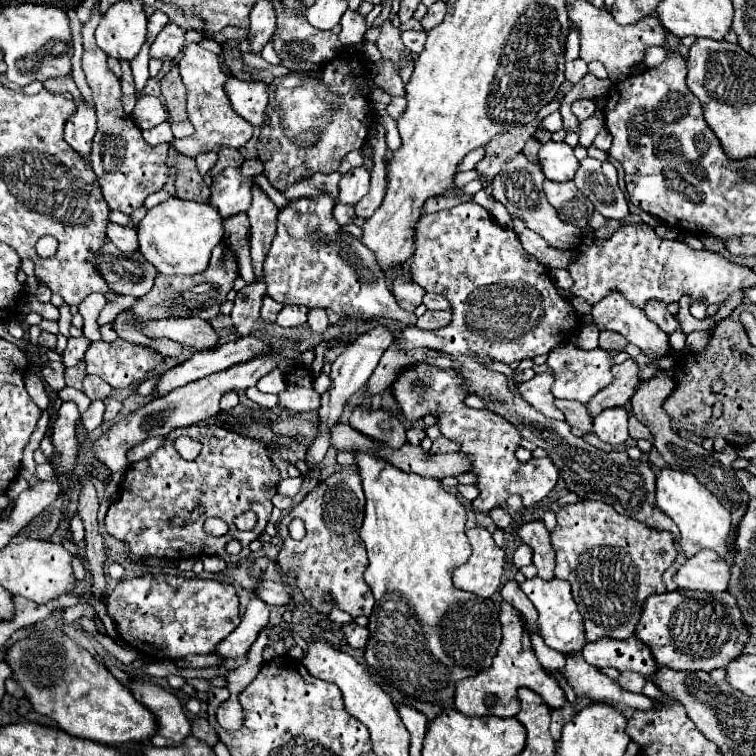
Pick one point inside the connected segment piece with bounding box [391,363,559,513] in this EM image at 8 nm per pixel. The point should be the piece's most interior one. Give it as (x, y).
(419, 389)

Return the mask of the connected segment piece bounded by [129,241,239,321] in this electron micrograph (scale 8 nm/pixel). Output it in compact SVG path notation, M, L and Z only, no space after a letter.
M221 241L212 251L209 267L203 273L197 275L157 275L157 281L153 285L153 291L147 293L151 297L151 307L141 303L145 299L139 299L129 311L139 319L149 317L201 317L201 319L213 319L221 313L221 303L227 301L227 293L233 289L233 281L239 277L239 263L237 255L233 253L231 245L227 241Z

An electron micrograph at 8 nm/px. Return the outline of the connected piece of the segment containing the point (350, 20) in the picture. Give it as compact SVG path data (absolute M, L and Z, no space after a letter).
M347 9L345 15L341 17L341 33L339 33L339 41L345 45L345 47L353 47L353 45L359 45L363 41L363 35L367 31L365 27L365 17L359 15L357 11L351 11Z

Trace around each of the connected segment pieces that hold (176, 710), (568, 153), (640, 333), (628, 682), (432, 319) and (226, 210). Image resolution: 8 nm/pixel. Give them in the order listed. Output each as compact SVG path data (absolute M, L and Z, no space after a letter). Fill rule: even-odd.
M133 679L129 689L133 691L135 699L147 705L157 717L157 735L151 737L151 743L155 747L181 745L185 737L191 735L189 719L183 711L181 701L173 693L143 679Z
M549 141L539 149L539 163L545 177L557 183L573 181L579 169L579 161L573 155L573 147L569 147L567 143L555 143L555 141Z
M617 289L593 305L593 321L599 329L609 329L625 335L625 339L643 349L651 359L669 351L669 337L663 333L643 309L629 303Z
M631 671L631 673L621 673L619 681L621 681L621 687L627 687L633 693L643 693L643 687L645 687L647 679L643 675Z
M447 309L447 311L425 311L425 315L421 315L417 319L417 327L421 329L439 329L439 327L445 327L451 323L451 317L453 313Z
M225 167L211 183L211 205L215 205L223 219L249 209L249 177L243 177L239 169Z

